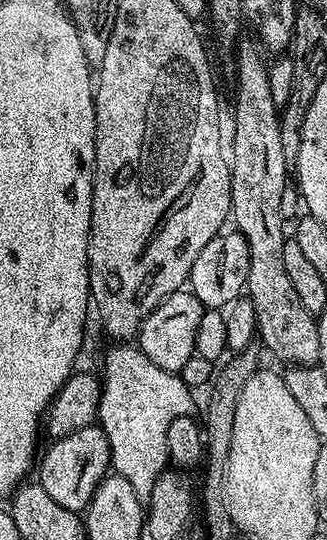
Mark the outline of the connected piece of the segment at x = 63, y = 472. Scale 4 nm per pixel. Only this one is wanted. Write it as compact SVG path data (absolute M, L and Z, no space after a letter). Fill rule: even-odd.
M94 424L89 427L81 427L81 431L73 431L73 435L65 435L52 440L50 444L47 454L44 457L42 454L37 465L37 473L39 469L38 485L45 487L49 499L61 503L61 507L74 513L86 510L97 487L104 477L108 476L111 469L109 439L105 439L103 430L99 428L98 424Z

